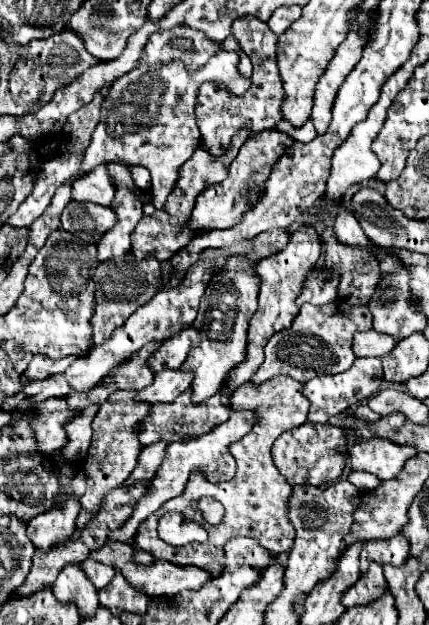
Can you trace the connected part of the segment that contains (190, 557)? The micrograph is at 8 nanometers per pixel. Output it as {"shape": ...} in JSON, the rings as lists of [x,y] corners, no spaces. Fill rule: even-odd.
{"shape":[[[275,376],[261,384],[247,382],[247,384],[239,386],[231,396],[231,408],[255,412],[255,424],[245,438],[241,438],[239,442],[229,446],[229,452],[237,460],[235,478],[229,482],[211,484],[211,482],[207,482],[207,478],[201,470],[193,470],[187,484],[197,484],[197,488],[185,488],[181,496],[165,502],[159,508],[159,512],[151,514],[139,526],[139,536],[135,536],[135,544],[141,550],[151,552],[157,560],[165,560],[175,566],[197,566],[207,572],[221,572],[223,544],[235,536],[255,538],[259,544],[263,544],[275,556],[287,552],[293,546],[293,538],[295,538],[295,528],[287,518],[287,504],[289,504],[289,496],[291,496],[293,488],[287,484],[287,480],[283,480],[283,476],[275,468],[273,458],[271,458],[271,446],[281,432],[293,430],[299,424],[307,422],[309,406],[311,406],[311,402],[303,396],[303,384],[293,380],[291,376]],[[203,496],[213,496],[215,500],[219,500],[225,506],[225,516],[223,516],[221,524],[217,524],[217,526],[207,524],[203,520],[201,512],[193,508],[191,502],[195,502],[197,498],[203,498]],[[171,510],[179,510],[183,514],[189,514],[191,520],[201,522],[201,526],[209,532],[209,540],[193,542],[189,546],[177,546],[177,548],[165,544],[157,536],[157,518],[155,516],[163,516],[165,512],[171,512]]]}

